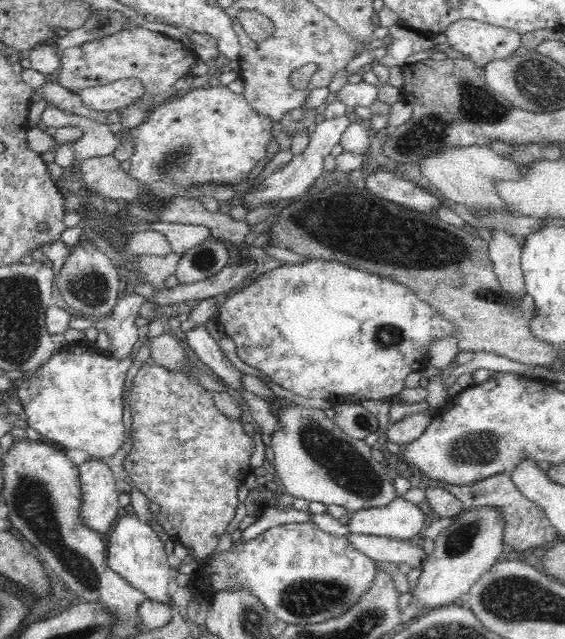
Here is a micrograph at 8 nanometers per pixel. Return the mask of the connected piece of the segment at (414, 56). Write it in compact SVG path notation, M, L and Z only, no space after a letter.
M399 25L390 27L388 30L393 38L387 47L387 54L381 60L374 60L371 64L361 68L361 74L371 72L372 67L377 64L403 68L420 61L441 57L441 52L439 52L437 45L432 42L432 38L427 38L411 29L403 29Z

